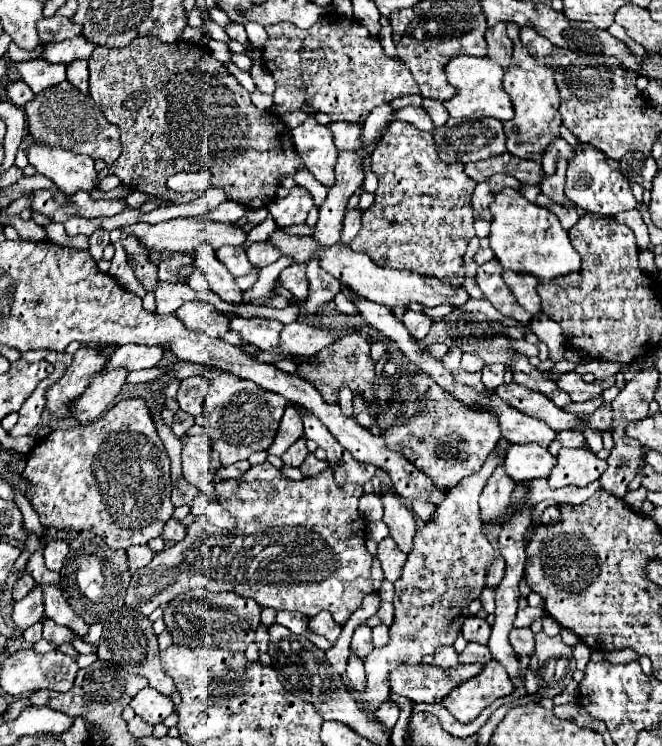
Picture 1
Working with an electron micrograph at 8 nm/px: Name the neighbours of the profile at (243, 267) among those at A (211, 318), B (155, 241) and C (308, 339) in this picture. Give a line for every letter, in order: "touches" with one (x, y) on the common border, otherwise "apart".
A: apart
B: touches (229, 244)
C: apart

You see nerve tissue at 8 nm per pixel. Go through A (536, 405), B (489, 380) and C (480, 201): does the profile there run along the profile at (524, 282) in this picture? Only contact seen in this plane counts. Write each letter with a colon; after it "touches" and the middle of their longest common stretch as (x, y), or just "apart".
A: apart
B: apart
C: apart

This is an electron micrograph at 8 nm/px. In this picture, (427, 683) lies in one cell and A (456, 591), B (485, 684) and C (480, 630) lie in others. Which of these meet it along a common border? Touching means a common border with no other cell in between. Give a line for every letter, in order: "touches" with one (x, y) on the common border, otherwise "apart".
A: touches (395, 667)
B: touches (461, 683)
C: apart

